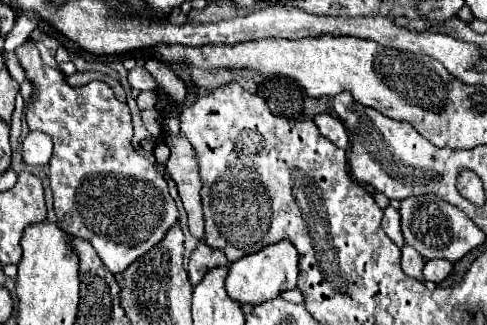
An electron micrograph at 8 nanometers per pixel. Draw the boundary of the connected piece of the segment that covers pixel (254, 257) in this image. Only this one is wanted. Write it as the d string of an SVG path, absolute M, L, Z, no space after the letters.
M282 240L270 248L262 248L260 252L254 252L232 262L226 276L226 292L238 304L258 306L278 298L280 292L284 290L296 288L296 276L298 276L298 252L288 240Z

